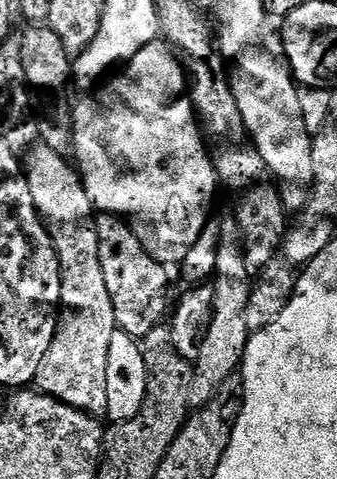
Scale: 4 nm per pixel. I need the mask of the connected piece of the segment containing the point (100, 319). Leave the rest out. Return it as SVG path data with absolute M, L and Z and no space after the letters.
M42 144L34 147L32 156L25 162L25 173L29 192L33 192L35 206L43 225L51 234L61 268L61 300L59 301L59 323L53 336L53 344L37 372L34 385L38 393L48 394L58 402L64 402L74 410L84 410L87 414L106 415L109 404L109 388L105 368L109 368L109 344L113 332L117 329L113 316L113 300L109 300L109 288L105 288L105 272L101 272L101 256L97 240L97 211L91 204L91 198L83 187L78 169L68 159L57 156Z

